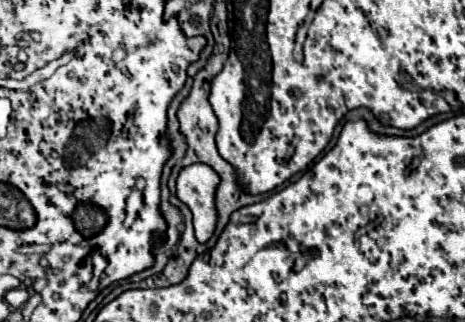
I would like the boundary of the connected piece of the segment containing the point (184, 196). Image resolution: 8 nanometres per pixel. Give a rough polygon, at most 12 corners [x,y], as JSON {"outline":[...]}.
{"outline":[[206,164],[182,168],[176,190],[194,214],[198,242],[214,234],[218,174]]}

